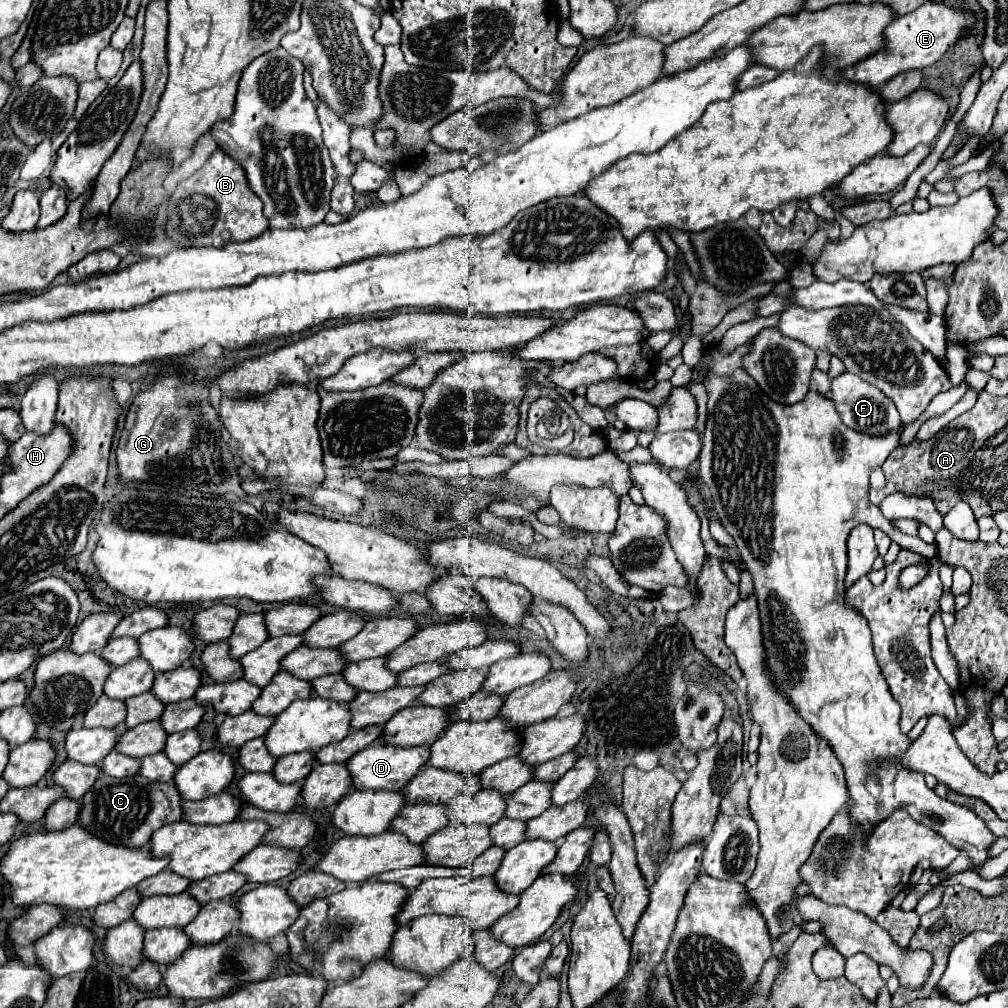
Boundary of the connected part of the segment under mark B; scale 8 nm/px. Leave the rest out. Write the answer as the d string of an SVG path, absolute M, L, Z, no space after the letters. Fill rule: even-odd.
M216 149L216 153L204 163L204 167L198 169L192 177L180 181L176 191L170 195L166 233L170 239L178 241L180 247L224 247L232 241L254 239L264 231L268 231L268 219L262 213L262 201L258 199L258 195L254 195L254 191L250 191L242 165L230 159L222 149Z

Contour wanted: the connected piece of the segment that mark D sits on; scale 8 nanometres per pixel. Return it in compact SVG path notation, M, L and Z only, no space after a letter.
M370 745L362 751L358 751L358 755L352 755L350 761L346 761L346 769L352 777L352 789L356 791L364 791L364 789L372 789L372 791L398 791L400 787L404 787L414 775L416 771L426 763L430 751L428 747L390 747L390 745Z

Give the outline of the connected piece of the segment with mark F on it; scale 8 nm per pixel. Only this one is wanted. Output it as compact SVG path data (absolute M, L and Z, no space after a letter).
M842 373L836 379L832 379L832 399L842 421L854 431L862 431L866 435L884 435L888 431L898 431L902 427L896 405L890 401L890 413L888 413L886 411L888 397L878 387L862 381L854 373Z

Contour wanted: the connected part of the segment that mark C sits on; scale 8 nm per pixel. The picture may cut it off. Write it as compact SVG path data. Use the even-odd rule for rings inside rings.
M100 775L90 791L80 801L78 823L96 835L98 839L130 849L142 849L148 845L152 833L164 825L182 819L180 795L174 791L174 783L158 783L148 781L142 775L132 775L124 779L114 779L108 775Z

